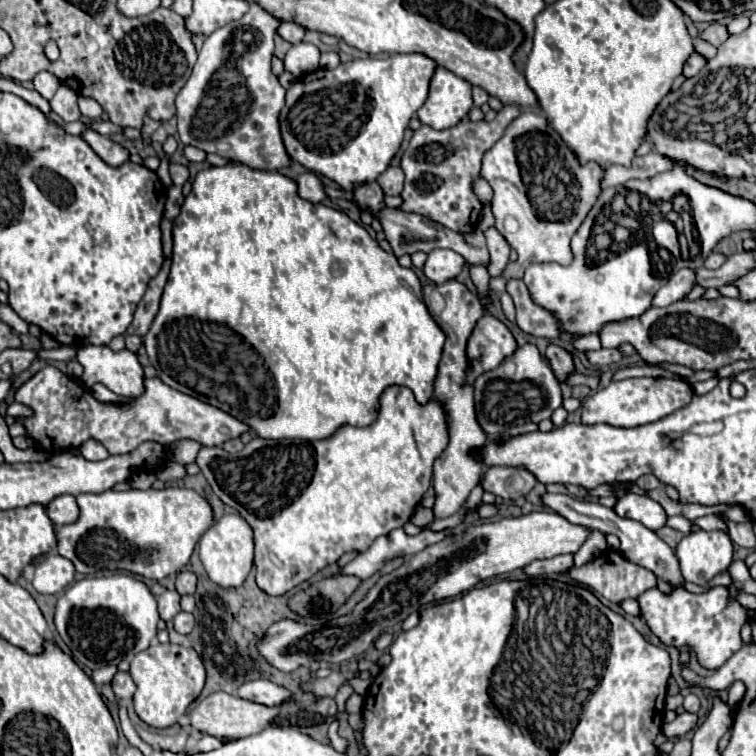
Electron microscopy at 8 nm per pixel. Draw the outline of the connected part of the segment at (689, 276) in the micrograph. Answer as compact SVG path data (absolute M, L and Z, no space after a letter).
M682 268L674 276L670 276L670 280L658 290L652 306L670 306L682 300L694 286L696 286L696 272L690 268Z

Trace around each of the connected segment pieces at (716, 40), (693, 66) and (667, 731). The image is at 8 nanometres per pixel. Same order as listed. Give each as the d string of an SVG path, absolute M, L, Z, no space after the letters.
M712 24L712 26L708 26L702 34L700 34L704 40L708 40L708 42L712 42L714 46L718 46L718 44L722 44L724 40L728 40L730 38L730 32L728 32L728 28L724 28L724 26L720 26L720 24Z
M692 54L690 58L688 58L688 62L684 64L684 76L686 78L692 78L692 76L696 76L702 68L704 68L704 64L706 64L706 60L700 56L700 54Z
M684 712L684 714L676 716L676 720L664 724L662 734L666 738L680 738L680 736L688 734L692 728L696 728L696 724L698 724L698 716L690 714L690 712Z

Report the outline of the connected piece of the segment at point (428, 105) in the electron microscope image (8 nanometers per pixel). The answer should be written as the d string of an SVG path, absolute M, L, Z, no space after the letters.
M438 66L432 82L430 96L418 110L422 124L434 130L448 130L462 122L472 108L472 84L454 72Z

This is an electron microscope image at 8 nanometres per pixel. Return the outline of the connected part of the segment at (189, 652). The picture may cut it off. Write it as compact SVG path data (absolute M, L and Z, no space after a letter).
M156 644L140 652L130 662L130 674L136 682L134 710L148 726L154 728L174 726L186 714L188 706L200 696L206 682L206 670L198 652L178 644Z

